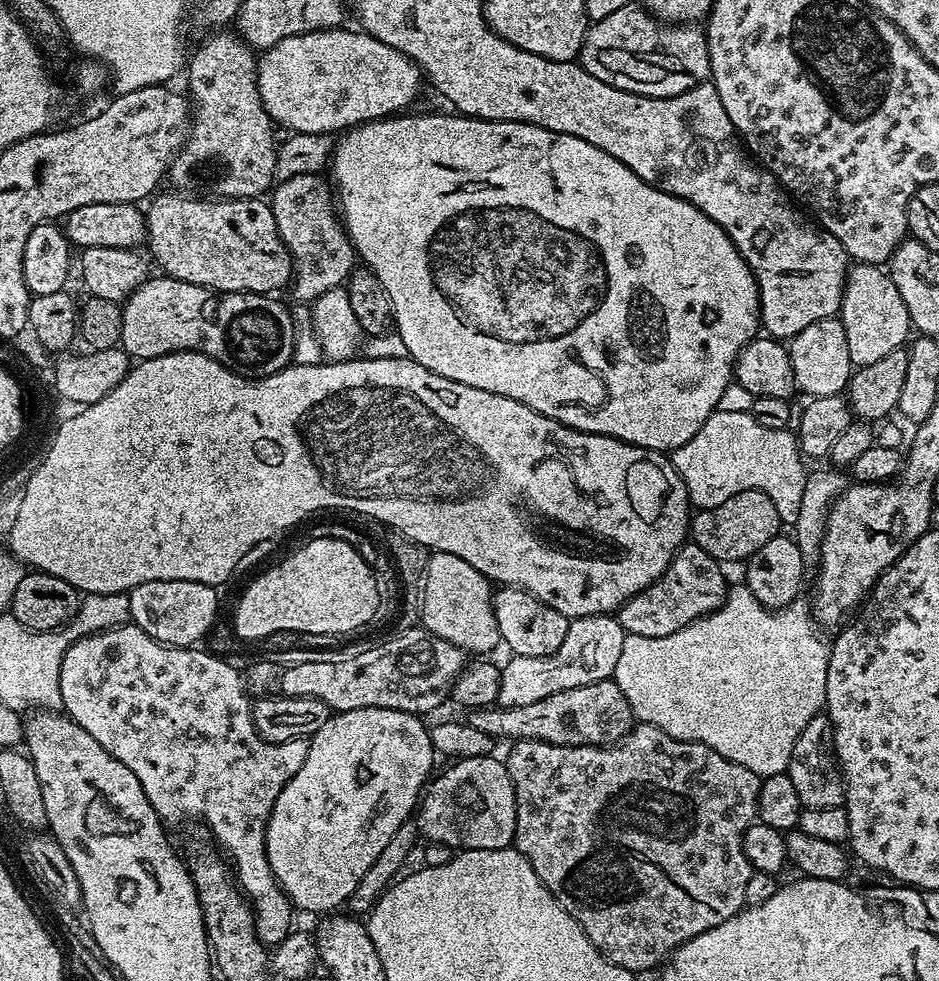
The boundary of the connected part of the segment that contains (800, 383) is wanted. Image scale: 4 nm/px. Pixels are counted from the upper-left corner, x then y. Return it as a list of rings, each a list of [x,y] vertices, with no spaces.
[[[839,317],[822,319],[793,336],[788,344],[791,370],[794,371],[797,389],[807,397],[828,397],[841,395],[851,380],[854,365],[847,349],[845,327]]]

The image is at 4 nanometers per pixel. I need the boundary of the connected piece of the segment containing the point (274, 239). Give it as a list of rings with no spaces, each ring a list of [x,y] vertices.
[[[168,190],[165,196],[159,196],[157,195],[147,205],[149,208],[146,208],[146,248],[152,251],[152,256],[160,267],[157,269],[163,275],[173,276],[176,280],[197,284],[214,292],[276,294],[279,288],[289,287],[293,279],[292,256],[287,246],[280,241],[271,203],[260,198],[197,198],[195,195],[181,194],[176,190]]]

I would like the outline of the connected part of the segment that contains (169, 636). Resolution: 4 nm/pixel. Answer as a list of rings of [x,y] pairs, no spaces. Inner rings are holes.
[[[181,580],[142,582],[137,588],[127,593],[131,623],[146,630],[146,634],[150,634],[150,638],[154,638],[160,644],[168,644],[172,648],[191,648],[199,645],[207,637],[213,624],[217,623],[216,592],[217,589],[213,585],[198,582],[182,582]]]

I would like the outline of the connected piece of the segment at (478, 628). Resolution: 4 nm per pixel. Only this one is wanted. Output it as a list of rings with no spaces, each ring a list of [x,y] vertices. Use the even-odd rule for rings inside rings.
[[[432,552],[428,557],[428,565],[424,571],[424,586],[420,593],[419,623],[428,632],[433,632],[438,638],[458,646],[465,654],[488,654],[495,644],[501,643],[498,622],[494,618],[492,609],[493,585],[488,577],[483,576],[470,562],[462,562],[454,554]]]

